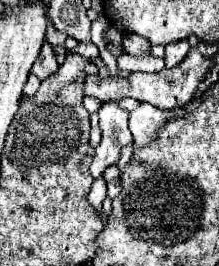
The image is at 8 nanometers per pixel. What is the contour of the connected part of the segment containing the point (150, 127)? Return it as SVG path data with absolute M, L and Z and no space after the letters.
M203 96L193 100L189 106L181 108L179 112L177 110L159 110L159 108L155 108L151 104L141 104L129 116L129 130L131 130L133 140L135 140L133 150L139 150L139 148L147 146L153 138L159 136L159 130L163 130L167 120L177 120L177 118L185 116L187 112L195 110L201 100L203 100Z

